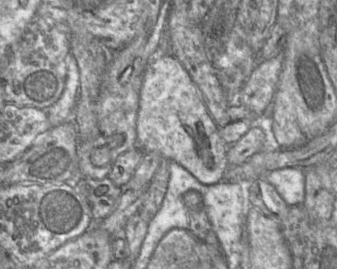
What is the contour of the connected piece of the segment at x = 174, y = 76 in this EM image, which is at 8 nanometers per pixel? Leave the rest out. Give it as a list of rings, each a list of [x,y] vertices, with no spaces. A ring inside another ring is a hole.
[[[157,53],[142,75],[137,113],[137,147],[156,152],[173,161],[205,185],[224,179],[228,168],[228,145],[221,138],[218,125],[208,112],[188,72],[173,54]]]

